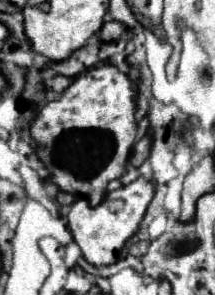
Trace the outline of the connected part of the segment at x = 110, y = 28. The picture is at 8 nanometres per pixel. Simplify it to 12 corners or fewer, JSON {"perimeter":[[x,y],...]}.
{"perimeter":[[107,21],[101,29],[103,41],[119,39],[127,27],[119,21]]}

